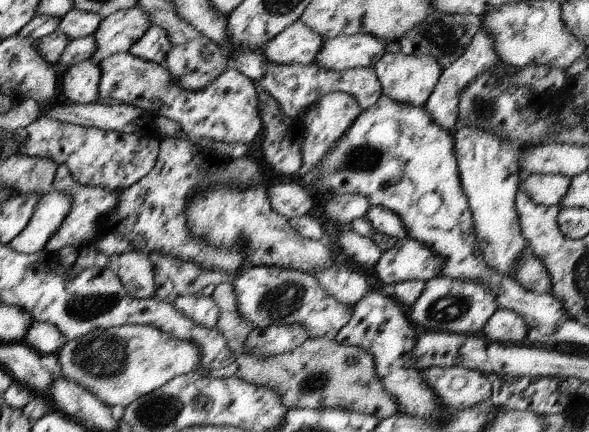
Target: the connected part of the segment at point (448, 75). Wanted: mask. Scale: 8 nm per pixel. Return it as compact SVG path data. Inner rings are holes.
M479 29L479 32L475 32L475 36L471 38L471 42L469 42L469 46L465 48L465 52L463 52L451 66L447 66L445 70L441 71L441 74L435 83L435 88L433 88L433 92L429 95L423 108L425 114L429 114L429 120L438 124L439 128L443 128L443 130L453 138L459 94L463 92L463 88L465 88L475 76L479 76L479 72L483 72L485 68L493 68L493 66L497 66L497 64L500 63L499 58L495 56L491 38L485 34L485 30Z

